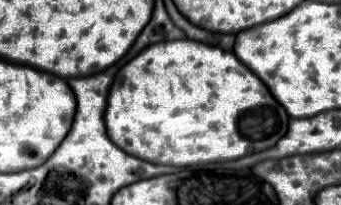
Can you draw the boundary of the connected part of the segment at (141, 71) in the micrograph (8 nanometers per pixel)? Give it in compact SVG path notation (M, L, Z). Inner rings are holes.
M187 38L151 44L129 60L115 74L103 114L109 140L123 152L153 164L179 168L237 160L251 152L273 148L287 132L289 122L287 112L283 112L283 106L267 92L267 86L241 64L233 52Z

